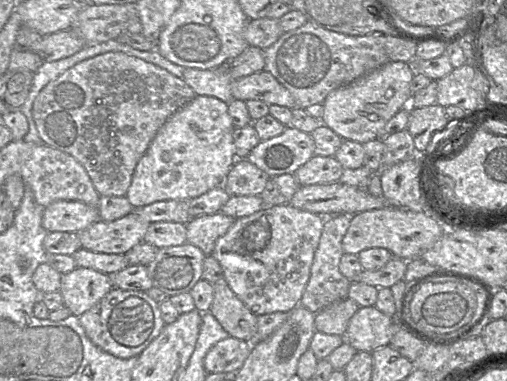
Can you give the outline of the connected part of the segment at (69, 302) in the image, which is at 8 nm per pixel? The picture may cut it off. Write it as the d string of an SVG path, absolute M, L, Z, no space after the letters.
M77 267L62 274L60 294L64 306L71 314L79 317L96 305L113 289L109 276L90 268Z

